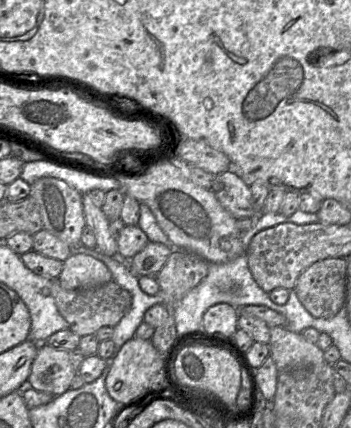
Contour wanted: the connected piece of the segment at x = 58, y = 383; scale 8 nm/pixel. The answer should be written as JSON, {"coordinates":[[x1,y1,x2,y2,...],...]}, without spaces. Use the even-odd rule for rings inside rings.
{"coordinates":[[47,343,39,350,28,377,30,388,59,396,70,389,78,373,70,361,69,351,56,349]]}

